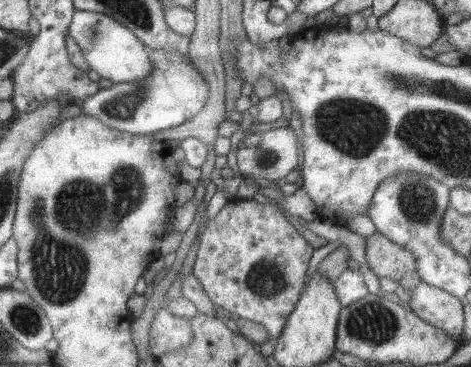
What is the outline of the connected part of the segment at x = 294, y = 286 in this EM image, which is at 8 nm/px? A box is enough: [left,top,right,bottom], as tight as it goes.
[193,197,313,340]

